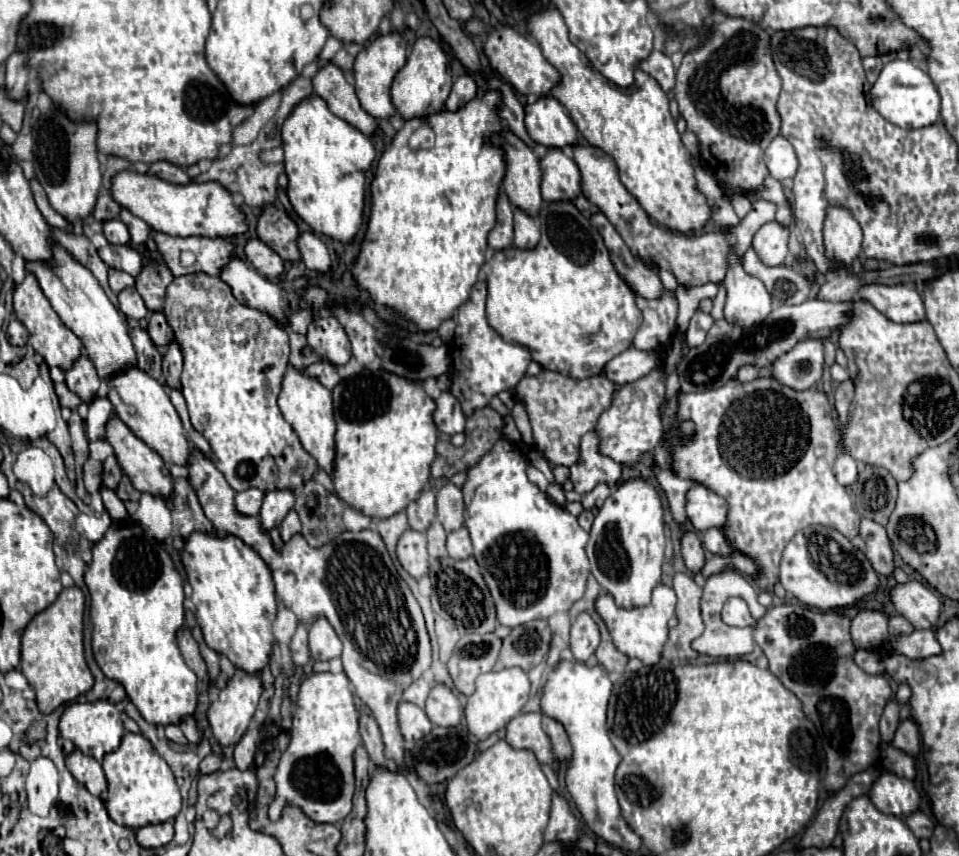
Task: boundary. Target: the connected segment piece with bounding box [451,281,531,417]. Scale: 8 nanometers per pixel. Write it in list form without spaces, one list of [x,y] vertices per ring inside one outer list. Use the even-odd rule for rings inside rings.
[[[477,281],[471,297],[457,311],[457,329],[451,345],[451,393],[461,401],[465,417],[489,405],[489,401],[501,391],[515,391],[531,363],[531,351],[527,351],[527,347],[505,343],[497,331],[489,327],[485,317],[485,299],[487,283]]]

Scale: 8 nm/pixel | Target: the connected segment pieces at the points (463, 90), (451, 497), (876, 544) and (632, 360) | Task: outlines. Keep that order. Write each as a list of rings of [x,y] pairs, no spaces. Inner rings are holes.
[[[461,75],[455,83],[453,83],[453,89],[451,89],[451,95],[445,103],[445,109],[449,111],[457,111],[459,107],[463,107],[467,101],[471,101],[475,95],[477,95],[477,81],[473,75]]]
[[[451,481],[437,491],[437,521],[447,533],[463,527],[463,493]]]
[[[861,519],[861,533],[867,543],[867,557],[873,563],[875,571],[883,577],[893,577],[895,561],[893,561],[893,549],[891,541],[887,537],[885,527],[875,523],[873,519]]]
[[[629,347],[627,351],[619,353],[605,365],[603,375],[613,383],[625,385],[645,377],[657,367],[659,367],[659,357],[655,351],[639,351],[635,347]]]

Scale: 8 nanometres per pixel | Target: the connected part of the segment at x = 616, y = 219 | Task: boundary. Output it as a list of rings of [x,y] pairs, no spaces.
[[[575,145],[573,147],[573,159],[581,171],[583,179],[583,195],[599,207],[599,211],[605,213],[605,217],[611,221],[611,225],[619,231],[621,239],[627,243],[631,253],[647,263],[655,263],[659,269],[667,269],[675,275],[677,283],[681,287],[699,287],[703,283],[723,283],[727,273],[727,251],[735,251],[739,259],[747,253],[751,247],[753,235],[763,223],[769,223],[775,219],[775,205],[769,201],[755,201],[753,209],[747,213],[745,219],[739,221],[739,225],[729,225],[731,235],[719,227],[717,231],[703,233],[697,237],[677,235],[673,231],[667,231],[655,223],[651,223],[649,215],[641,209],[641,205],[635,201],[635,197],[623,187],[619,179],[619,171],[615,167],[615,161],[603,153],[601,149],[593,145]]]

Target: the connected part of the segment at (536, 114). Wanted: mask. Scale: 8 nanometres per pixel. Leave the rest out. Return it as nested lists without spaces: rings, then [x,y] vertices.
[[[541,97],[525,107],[525,127],[533,141],[553,149],[579,143],[577,127],[555,97]]]

